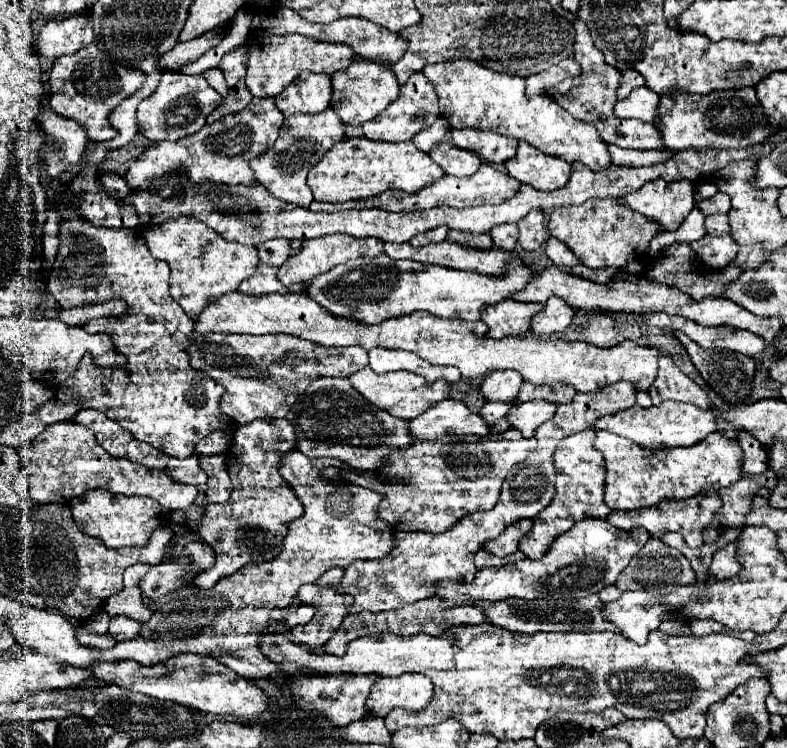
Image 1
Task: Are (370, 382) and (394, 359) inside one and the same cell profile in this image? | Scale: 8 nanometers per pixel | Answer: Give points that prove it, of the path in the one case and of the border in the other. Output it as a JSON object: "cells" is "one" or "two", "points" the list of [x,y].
{"cells":"two","points":[[369,365],[373,372],[377,374],[406,370],[420,374],[428,381],[444,380],[450,385]]}

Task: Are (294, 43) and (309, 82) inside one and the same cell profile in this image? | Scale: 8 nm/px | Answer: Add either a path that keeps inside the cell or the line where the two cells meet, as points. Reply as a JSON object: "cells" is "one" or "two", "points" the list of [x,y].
{"cells":"two","points":[[275,99],[280,94],[280,91],[286,88],[286,85],[289,85],[294,79],[299,77],[301,72],[309,71],[331,75]]}

